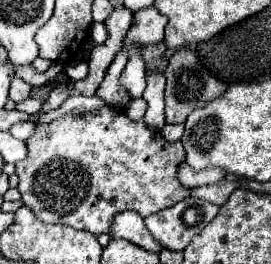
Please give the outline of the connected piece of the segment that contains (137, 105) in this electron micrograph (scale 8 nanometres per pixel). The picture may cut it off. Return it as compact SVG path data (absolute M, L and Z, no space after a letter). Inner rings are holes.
M138 97L138 99L132 99L130 101L130 105L128 105L128 109L126 109L126 113L128 113L128 117L130 119L142 119L144 117L144 113L146 113L146 101L142 99L142 97Z

